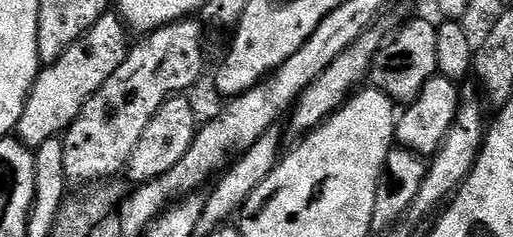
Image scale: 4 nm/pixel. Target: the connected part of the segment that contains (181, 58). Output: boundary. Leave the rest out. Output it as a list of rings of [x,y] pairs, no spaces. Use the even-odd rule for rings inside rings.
[[[188,17],[178,23],[166,23],[156,31],[144,34],[139,44],[127,52],[127,59],[97,89],[95,96],[81,109],[81,113],[62,136],[63,160],[68,180],[79,183],[107,181],[126,168],[145,125],[153,121],[153,113],[161,109],[166,99],[187,90],[203,75],[202,22]]]

